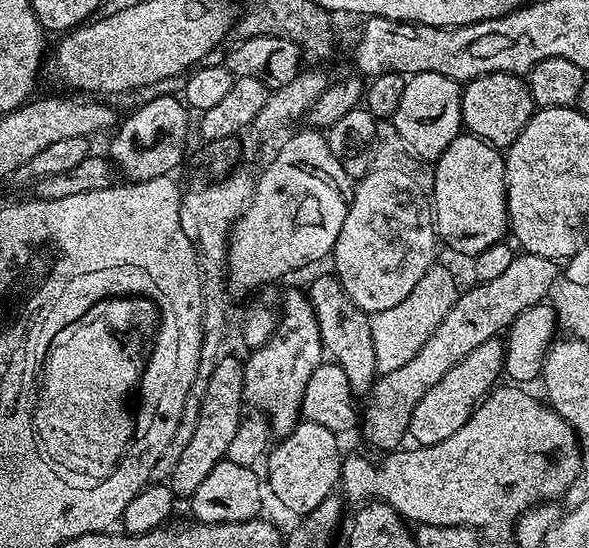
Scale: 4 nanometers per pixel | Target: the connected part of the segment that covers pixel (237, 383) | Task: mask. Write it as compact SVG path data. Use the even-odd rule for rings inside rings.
M228 354L222 355L213 365L213 372L209 375L207 390L201 399L199 406L199 422L195 422L195 434L183 449L183 455L179 462L175 462L175 470L168 478L168 485L173 490L174 497L188 498L199 490L203 478L215 470L215 466L225 459L227 446L234 436L235 430L239 430L243 419L243 397L241 394L241 369L240 359L236 360Z

